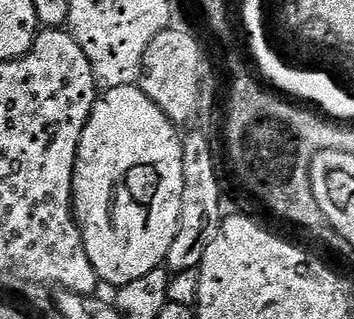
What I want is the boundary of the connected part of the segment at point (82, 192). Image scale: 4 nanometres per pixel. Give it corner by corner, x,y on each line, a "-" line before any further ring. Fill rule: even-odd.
122,86
101,91
96,98
96,105
92,107
90,118
82,130
82,138
78,142
76,155
76,169
72,179
72,210
76,217
76,224
80,227
82,242
86,250
86,258
90,258
90,266
94,266
97,281
112,284
113,289
126,286
126,282
134,282
137,278
150,274
150,270
161,267
170,254
170,246
174,242
174,234
178,234
178,218
182,214
182,154
184,146
182,136
179,136
177,125
168,120
166,114
143,93
137,86

